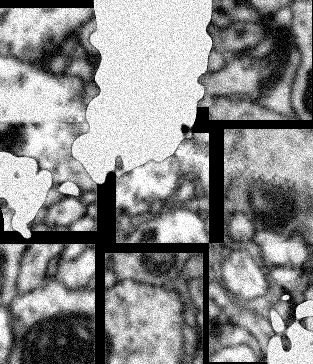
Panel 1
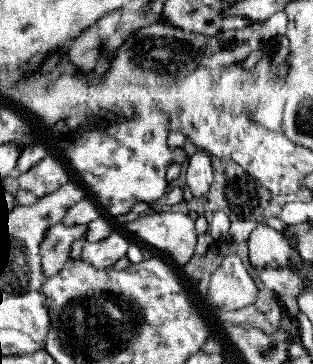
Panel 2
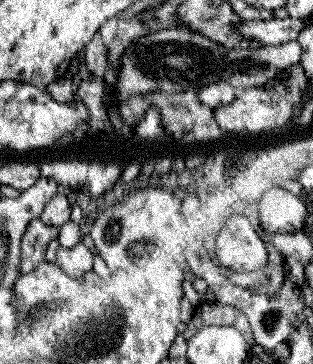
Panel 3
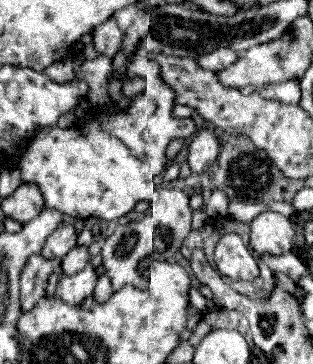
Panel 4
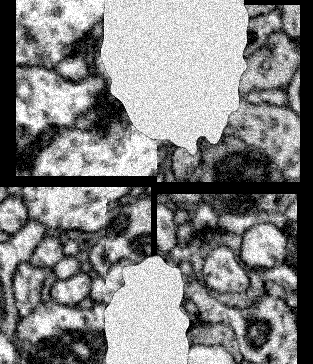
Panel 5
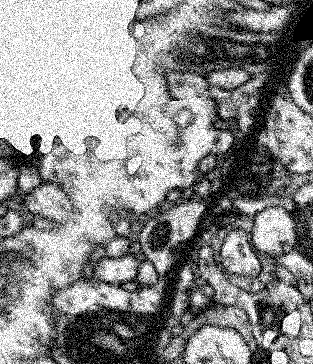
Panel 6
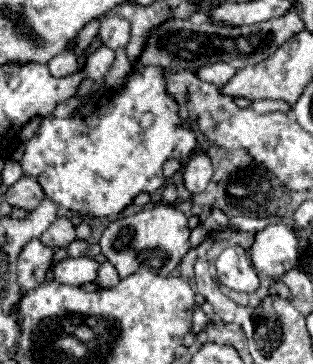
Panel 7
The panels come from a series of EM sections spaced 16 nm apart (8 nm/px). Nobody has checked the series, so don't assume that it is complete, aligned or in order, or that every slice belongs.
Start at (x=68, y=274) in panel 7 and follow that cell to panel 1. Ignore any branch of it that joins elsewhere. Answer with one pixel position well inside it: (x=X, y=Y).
(x=76, y=274)

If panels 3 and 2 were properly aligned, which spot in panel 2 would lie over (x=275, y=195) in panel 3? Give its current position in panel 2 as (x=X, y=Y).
(x=261, y=233)

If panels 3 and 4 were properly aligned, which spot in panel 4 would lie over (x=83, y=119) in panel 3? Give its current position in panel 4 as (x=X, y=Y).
(x=84, y=95)

